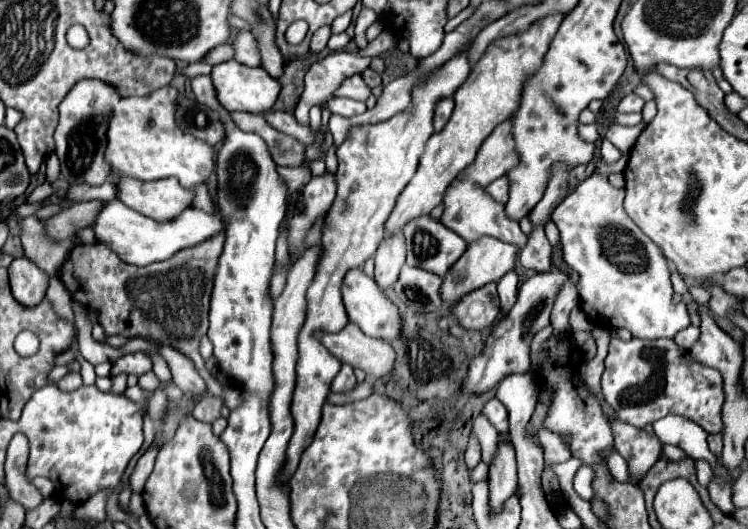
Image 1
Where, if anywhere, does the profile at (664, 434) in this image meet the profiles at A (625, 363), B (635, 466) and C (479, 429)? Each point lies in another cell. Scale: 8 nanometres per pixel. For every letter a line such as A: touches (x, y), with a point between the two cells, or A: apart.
A: touches (686, 418)
B: touches (658, 438)
C: apart

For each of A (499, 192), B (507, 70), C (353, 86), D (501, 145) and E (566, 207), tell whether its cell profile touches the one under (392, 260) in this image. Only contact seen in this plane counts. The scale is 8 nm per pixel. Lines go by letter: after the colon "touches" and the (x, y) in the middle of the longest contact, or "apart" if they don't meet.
A: apart
B: touches (393, 234)
C: apart
D: apart
E: apart

